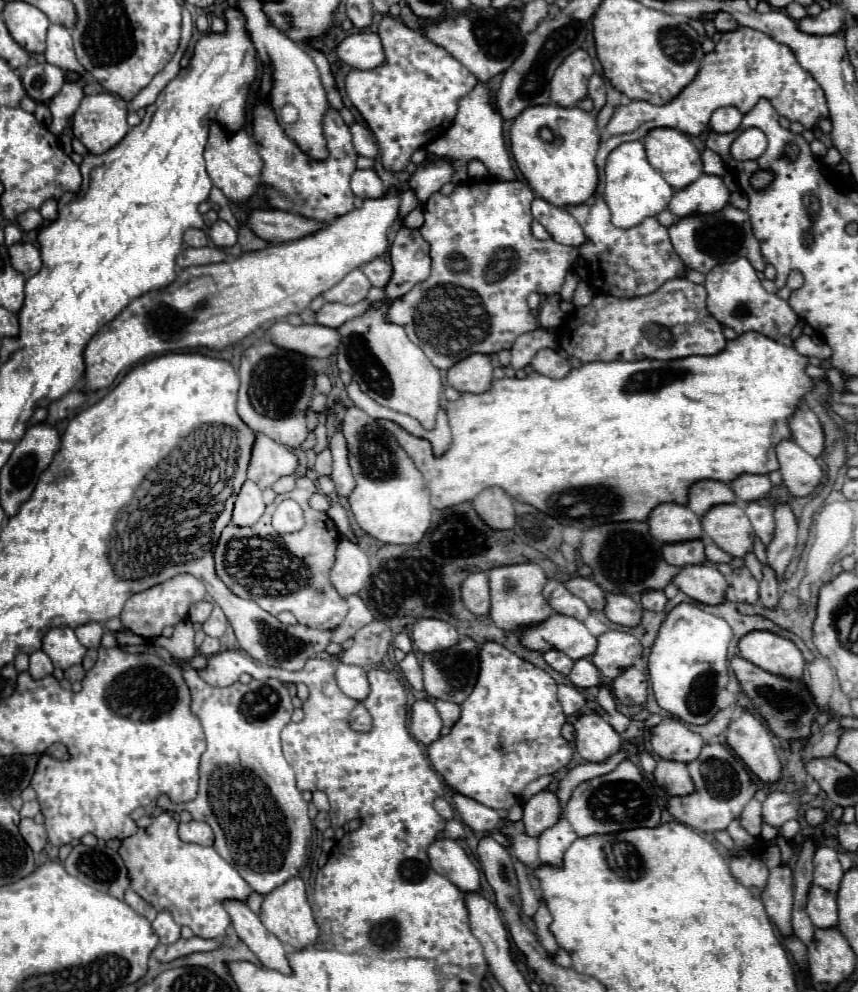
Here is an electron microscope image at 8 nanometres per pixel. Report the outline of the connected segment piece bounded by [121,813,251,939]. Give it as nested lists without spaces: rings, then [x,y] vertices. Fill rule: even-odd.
[[[161,813],[153,823],[121,841],[121,859],[131,879],[131,889],[151,903],[157,911],[167,909],[177,925],[187,925],[195,935],[211,939],[223,937],[231,919],[223,909],[223,901],[245,901],[251,893],[247,881],[223,859],[213,847],[185,843],[177,835],[177,821],[169,813]]]

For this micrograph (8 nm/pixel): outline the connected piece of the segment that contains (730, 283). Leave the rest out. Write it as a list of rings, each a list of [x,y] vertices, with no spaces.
[[[739,257],[733,263],[725,263],[721,267],[717,265],[715,269],[711,269],[705,279],[705,289],[707,289],[707,309],[721,325],[731,327],[739,335],[745,331],[757,331],[787,347],[793,345],[791,329],[797,323],[795,311],[789,307],[787,301],[763,289],[761,279],[757,277],[755,269],[745,257]]]

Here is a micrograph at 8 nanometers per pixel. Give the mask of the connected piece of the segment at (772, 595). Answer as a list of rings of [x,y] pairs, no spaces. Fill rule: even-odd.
[[[763,567],[763,581],[759,583],[759,603],[767,609],[775,609],[779,603],[779,583],[771,567]]]

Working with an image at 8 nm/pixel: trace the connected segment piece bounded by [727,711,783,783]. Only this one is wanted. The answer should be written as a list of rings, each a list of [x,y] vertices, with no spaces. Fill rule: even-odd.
[[[743,713],[727,729],[729,747],[747,763],[747,767],[765,783],[781,779],[781,761],[771,731],[751,713]]]

